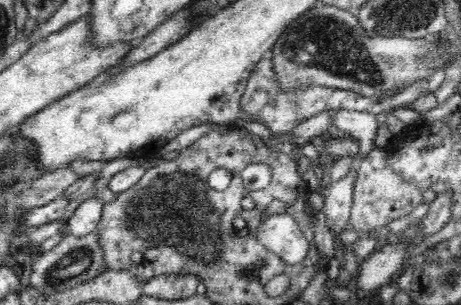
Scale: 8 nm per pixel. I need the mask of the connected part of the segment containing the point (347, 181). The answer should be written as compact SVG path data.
M357 165L349 173L336 182L329 182L329 191L325 196L322 212L326 215L329 229L341 233L347 229L351 217L353 204L353 183L357 172Z

